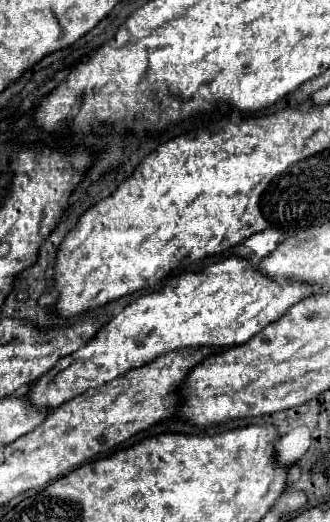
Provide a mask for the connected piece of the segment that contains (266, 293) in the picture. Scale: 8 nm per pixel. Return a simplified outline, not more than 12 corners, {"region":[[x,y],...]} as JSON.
{"region":[[240,257],[142,295],[34,381],[56,409],[164,353],[242,345],[304,297]]}

